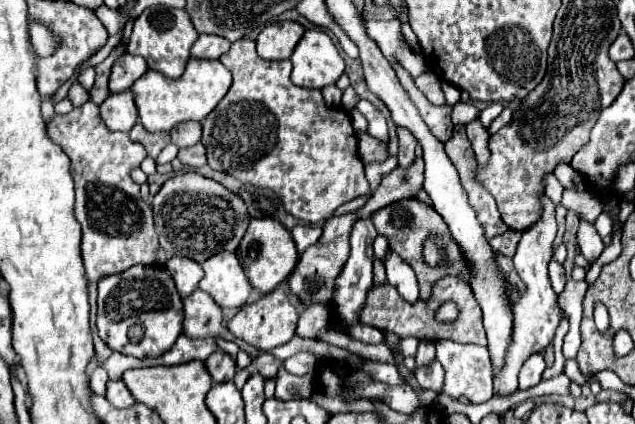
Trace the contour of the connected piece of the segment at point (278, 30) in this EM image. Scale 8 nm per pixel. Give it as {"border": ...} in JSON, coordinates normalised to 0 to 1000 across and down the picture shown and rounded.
{"border":[[[461,47],[430,52],[417,61],[405,85],[405,127],[417,142],[446,142],[461,127],[471,90],[477,85],[477,61]]]}

